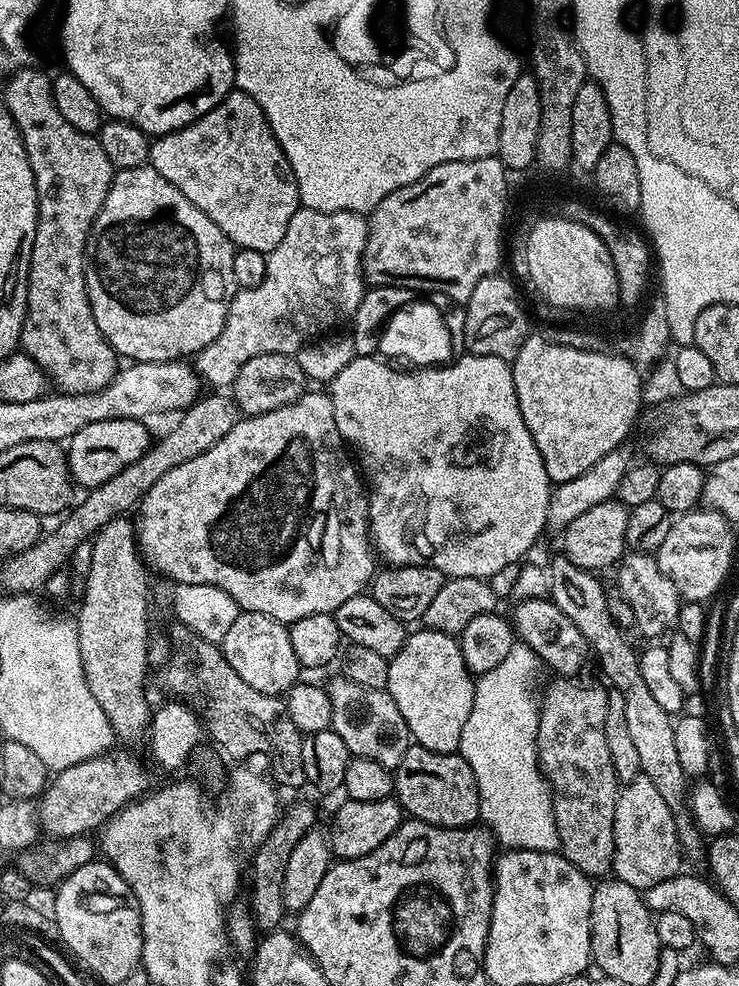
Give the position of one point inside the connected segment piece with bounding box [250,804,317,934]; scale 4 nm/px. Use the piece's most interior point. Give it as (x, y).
(269, 862)

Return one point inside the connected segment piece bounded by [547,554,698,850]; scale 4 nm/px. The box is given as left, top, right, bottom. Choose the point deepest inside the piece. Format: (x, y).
(578, 593)

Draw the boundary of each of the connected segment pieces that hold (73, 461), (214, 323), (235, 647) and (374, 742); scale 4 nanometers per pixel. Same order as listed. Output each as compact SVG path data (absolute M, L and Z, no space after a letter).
M103 420L79 428L66 444L68 472L73 481L79 487L81 484L84 490L91 490L114 478L114 474L126 466L138 462L138 458L145 456L150 447L148 426L142 420Z
M151 166L122 168L113 175L112 185L106 194L106 202L102 202L102 210L98 210L94 218L84 247L84 277L90 298L90 310L94 314L94 322L98 322L98 330L102 330L106 342L110 342L117 357L124 359L125 356L125 361L128 362L158 362L195 357L197 352L210 346L210 342L214 342L218 334L222 334L230 302L238 291L234 282L232 241L226 238L226 234L222 234L222 230L218 230L218 226L214 226L214 222L210 222L210 218L206 218L206 214L202 214L202 210L198 210L198 206L194 206L194 202L190 202L178 190L174 190L174 186L170 186L170 182L166 182L166 178L162 178L162 174L158 174L158 170L154 170Z
M241 611L240 616L234 618L234 626L230 626L222 645L226 662L230 662L234 674L238 674L238 678L242 678L242 682L254 686L254 690L262 690L262 694L283 697L288 693L298 683L301 679L300 675L302 675L298 654L294 654L294 645L290 642L288 629L289 625L278 622L266 614Z
M343 674L327 681L326 687L330 698L331 729L338 734L338 738L342 738L342 742L346 742L346 750L352 756L370 758L378 762L378 766L395 770L414 741L406 726L406 718L402 718L394 698L390 698L385 689L370 690L370 686L358 686L358 682Z

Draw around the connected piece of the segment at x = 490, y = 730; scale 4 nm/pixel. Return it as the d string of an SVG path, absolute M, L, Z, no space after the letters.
M514 642L510 646L510 654L506 654L506 658L502 658L502 663L499 666L494 666L494 670L486 670L486 674L475 677L474 706L470 706L470 718L466 718L466 726L462 726L462 738L460 739L458 755L467 762L470 770L474 770L474 782L478 782L478 794L480 795L480 820L483 827L491 832L497 845L504 850L517 848L518 850L538 850L539 852L560 852L558 826L556 825L554 806L552 805L552 788L548 785L548 780L544 777L543 770L540 769L540 759L536 749L536 739L540 730L541 697L538 695L542 688L542 683L540 684L540 668L542 669L542 661L536 655L536 652L530 650L530 646L526 643Z

